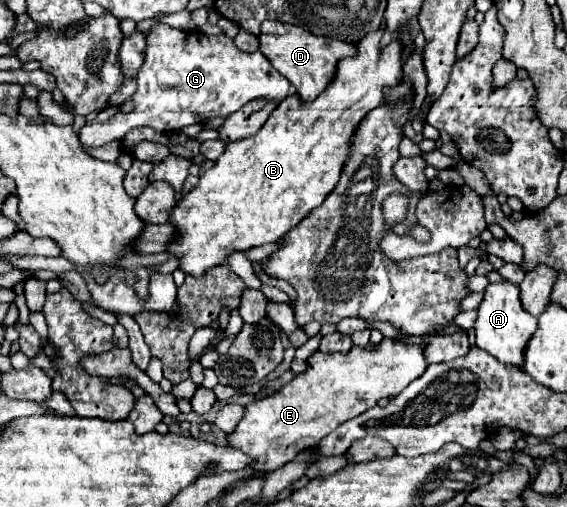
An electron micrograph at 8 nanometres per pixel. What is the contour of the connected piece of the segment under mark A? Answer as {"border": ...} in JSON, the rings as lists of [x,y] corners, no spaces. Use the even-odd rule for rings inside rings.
{"border":[[[496,282],[490,284],[486,290],[486,296],[478,308],[478,320],[474,326],[476,332],[476,346],[486,350],[488,354],[492,354],[494,358],[498,358],[504,364],[512,364],[522,368],[524,366],[524,352],[526,346],[530,342],[530,338],[534,336],[534,332],[538,330],[538,318],[532,318],[520,304],[520,296],[518,296],[518,286],[514,286],[512,282]]]}

